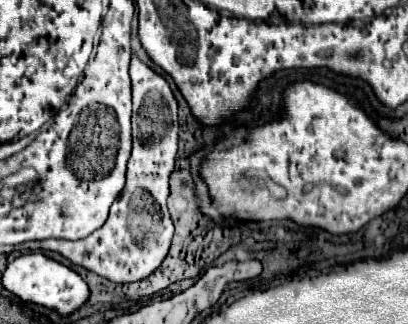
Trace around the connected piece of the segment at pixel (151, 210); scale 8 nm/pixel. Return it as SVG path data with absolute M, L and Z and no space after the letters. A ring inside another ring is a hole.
M137 55L131 57L131 81L133 81L133 153L127 165L127 185L121 197L113 203L109 219L101 229L93 231L81 241L45 239L21 243L17 249L45 249L57 251L73 265L81 265L113 283L133 283L149 277L167 257L173 223L167 211L169 175L175 165L177 153L177 101L165 77L155 73L149 65L141 63ZM151 229L151 247L145 241Z

